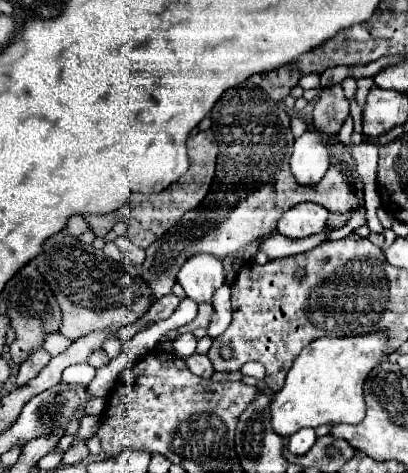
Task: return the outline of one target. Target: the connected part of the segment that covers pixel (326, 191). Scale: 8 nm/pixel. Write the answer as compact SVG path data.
M250 80L242 82L236 88L230 88L222 94L222 98L212 108L212 132L218 134L218 164L216 164L216 176L212 182L210 192L200 202L200 206L186 214L182 224L170 228L162 238L158 238L148 250L146 260L142 264L142 278L150 284L154 292L154 300L166 296L172 292L172 286L176 284L176 274L180 266L194 254L214 254L216 258L230 256L238 250L242 250L246 244L262 240L264 236L274 234L278 218L292 206L300 202L314 202L324 206L330 212L352 212L360 206L360 198L356 194L356 188L352 180L338 168L330 166L326 176L316 186L302 186L296 182L294 174L290 172L290 154L294 136L290 132L290 116L286 114L284 106L280 102L274 102L262 88L254 86Z

